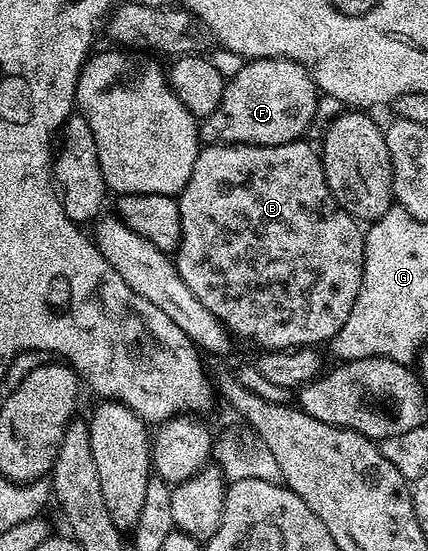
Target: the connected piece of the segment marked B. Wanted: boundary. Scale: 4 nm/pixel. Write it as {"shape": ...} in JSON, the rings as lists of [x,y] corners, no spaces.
{"shape":[[[305,139],[293,140],[287,144],[264,146],[263,144],[208,144],[198,149],[196,166],[192,166],[192,178],[188,186],[179,192],[176,199],[180,210],[182,237],[176,249],[176,263],[180,278],[188,282],[188,290],[196,294],[221,324],[231,333],[239,332],[250,340],[255,340],[262,350],[293,350],[307,346],[322,346],[334,339],[334,335],[348,322],[356,294],[360,290],[362,271],[364,270],[364,232],[359,221],[349,216],[336,202],[324,178],[324,166],[319,149],[306,144]]]}

